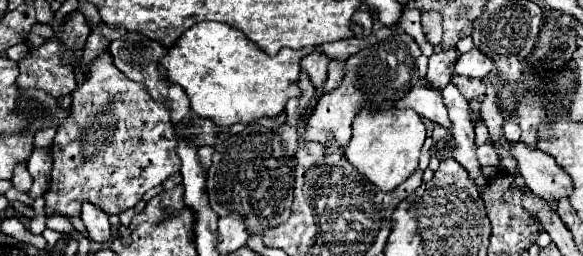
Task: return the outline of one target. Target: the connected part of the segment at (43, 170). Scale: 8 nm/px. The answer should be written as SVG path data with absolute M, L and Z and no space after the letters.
M34 148L32 156L28 160L28 172L34 178L30 194L34 194L34 198L38 198L46 192L48 182L50 182L50 168L52 168L52 156L50 156L48 148Z

